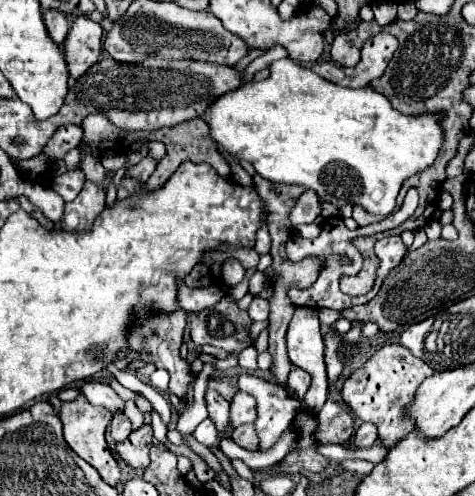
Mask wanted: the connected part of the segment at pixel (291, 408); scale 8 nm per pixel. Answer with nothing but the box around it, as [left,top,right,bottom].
[238,373,300,451]

